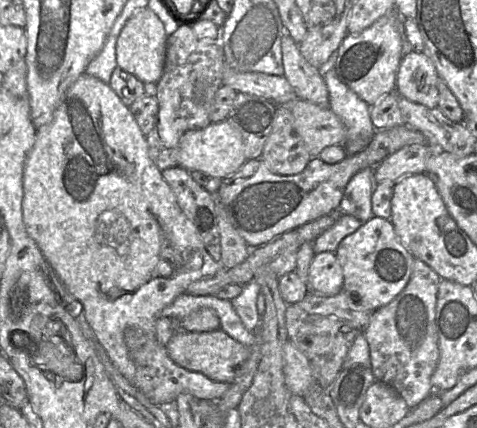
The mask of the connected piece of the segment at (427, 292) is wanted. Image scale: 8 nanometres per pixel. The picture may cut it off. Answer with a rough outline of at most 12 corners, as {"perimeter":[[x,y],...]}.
{"perimeter":[[411,277],[363,330],[375,380],[414,409],[433,393],[441,278]]}

